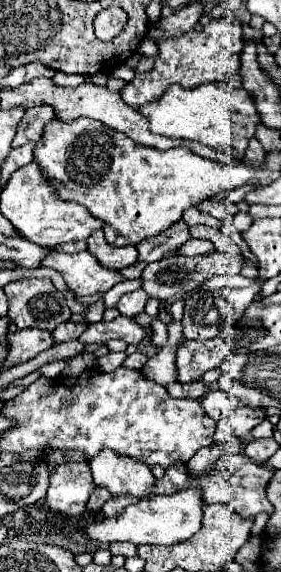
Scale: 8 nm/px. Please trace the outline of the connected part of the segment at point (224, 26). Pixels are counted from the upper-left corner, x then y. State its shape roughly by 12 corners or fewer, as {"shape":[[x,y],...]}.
{"shape":[[222,16],[158,42],[120,94],[140,108],[172,84],[240,88],[242,24]]}

